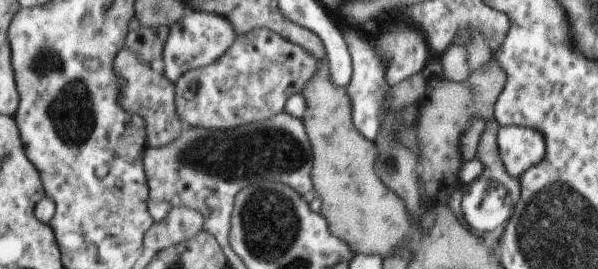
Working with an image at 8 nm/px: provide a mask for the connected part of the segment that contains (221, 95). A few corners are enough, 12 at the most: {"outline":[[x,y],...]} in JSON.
{"outline":[[269,28],[174,84],[184,127],[272,119],[318,61]]}

